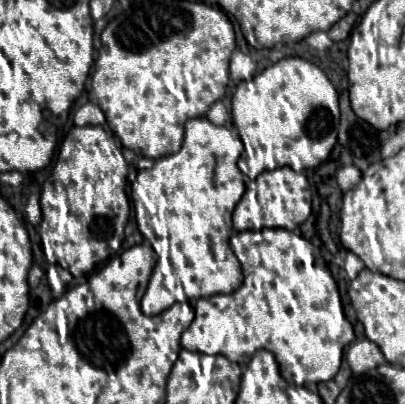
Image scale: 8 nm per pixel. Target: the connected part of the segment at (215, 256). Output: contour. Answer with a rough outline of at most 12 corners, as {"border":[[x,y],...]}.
{"border":[[208,118],[132,182],[158,256],[140,302],[230,294],[242,141]]}

